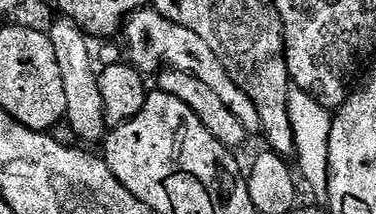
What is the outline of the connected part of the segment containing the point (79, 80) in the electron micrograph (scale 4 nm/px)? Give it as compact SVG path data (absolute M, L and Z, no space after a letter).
M62 17L51 30L49 29L48 36L56 52L56 63L59 64L60 77L64 84L66 123L69 123L73 131L82 139L92 139L98 135L100 137L102 130L100 131L98 125L101 127L105 124L105 113L87 34L83 33L77 24Z

